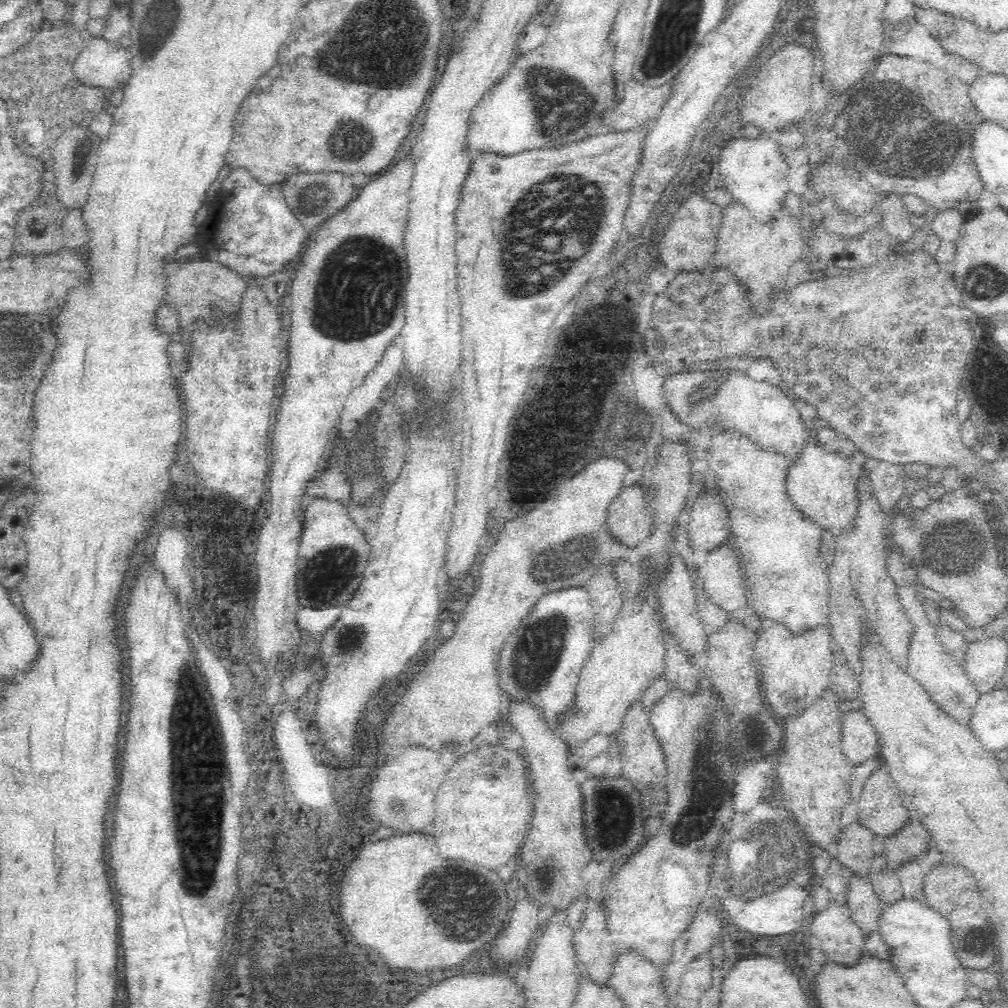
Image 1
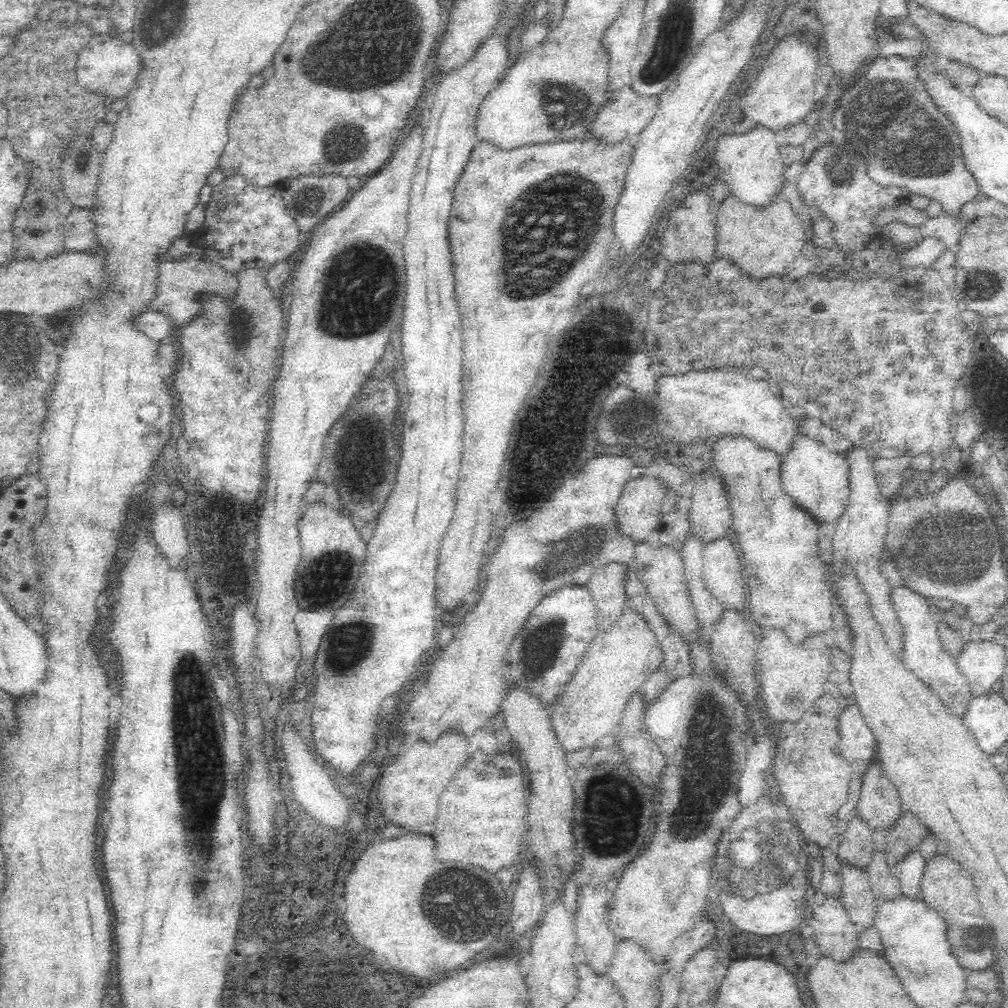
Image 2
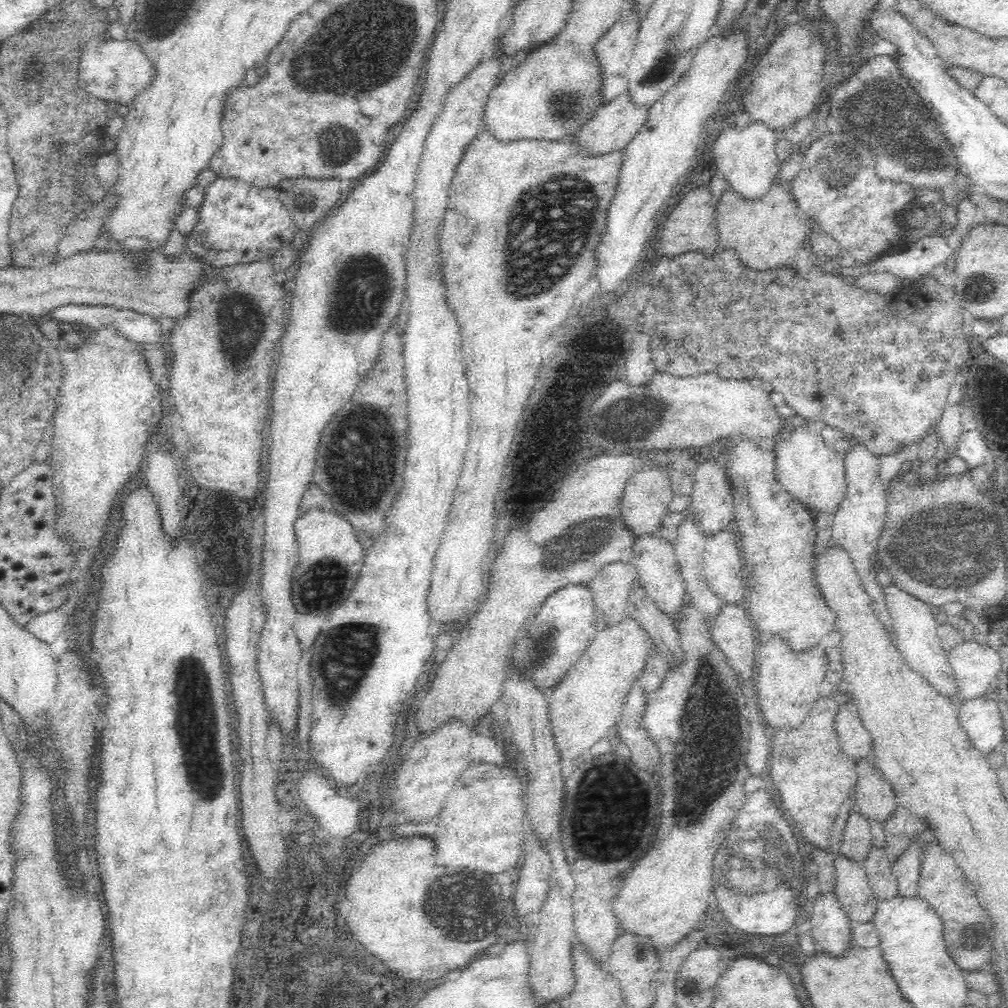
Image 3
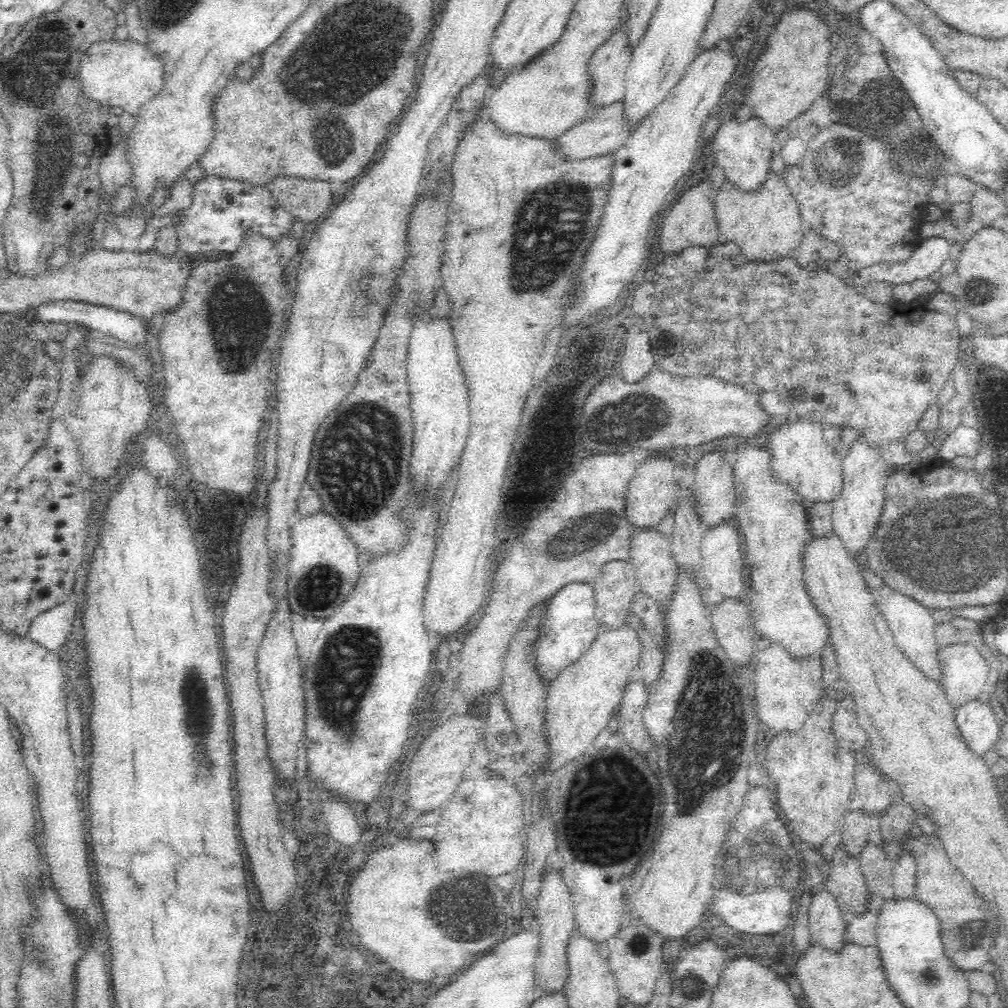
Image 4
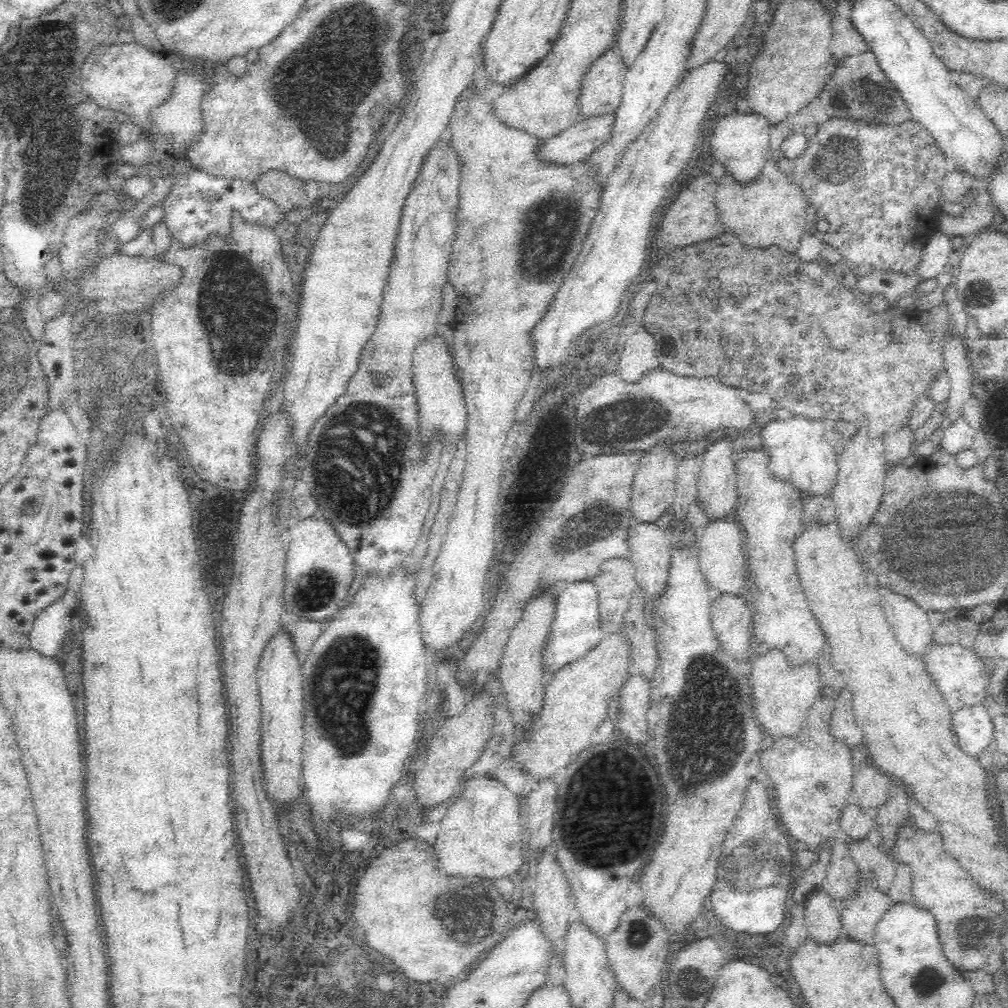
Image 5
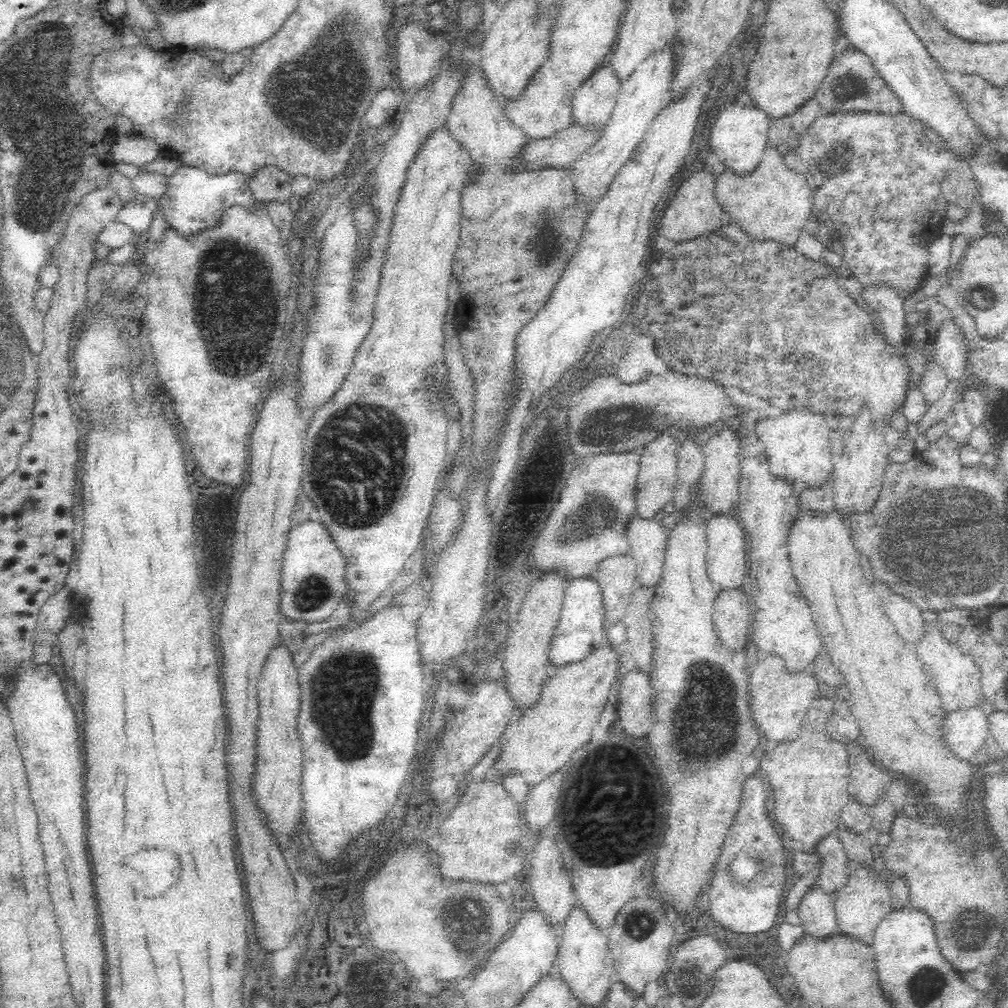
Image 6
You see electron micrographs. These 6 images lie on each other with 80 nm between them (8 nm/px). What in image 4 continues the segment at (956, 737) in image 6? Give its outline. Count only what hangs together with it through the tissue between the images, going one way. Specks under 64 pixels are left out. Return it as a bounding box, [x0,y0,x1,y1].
[956,700,1002,757]

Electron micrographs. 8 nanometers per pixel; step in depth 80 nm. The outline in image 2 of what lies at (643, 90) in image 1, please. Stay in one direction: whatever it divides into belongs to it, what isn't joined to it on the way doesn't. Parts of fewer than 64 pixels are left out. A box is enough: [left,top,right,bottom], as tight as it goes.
[594,83,662,142]

